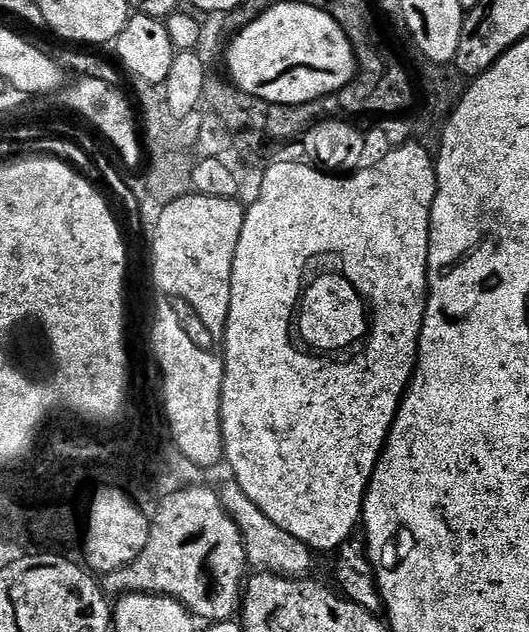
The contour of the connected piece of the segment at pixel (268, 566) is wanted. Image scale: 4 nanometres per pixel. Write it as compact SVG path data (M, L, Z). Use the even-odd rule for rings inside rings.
M233 478L228 479L228 484L218 485L217 491L225 510L233 518L233 522L241 530L243 545L247 551L247 563L252 569L259 572L271 572L274 576L289 576L292 578L307 578L312 575L311 556L312 549L305 542L293 538L277 522L273 522L260 510L257 502L241 490L241 486Z

